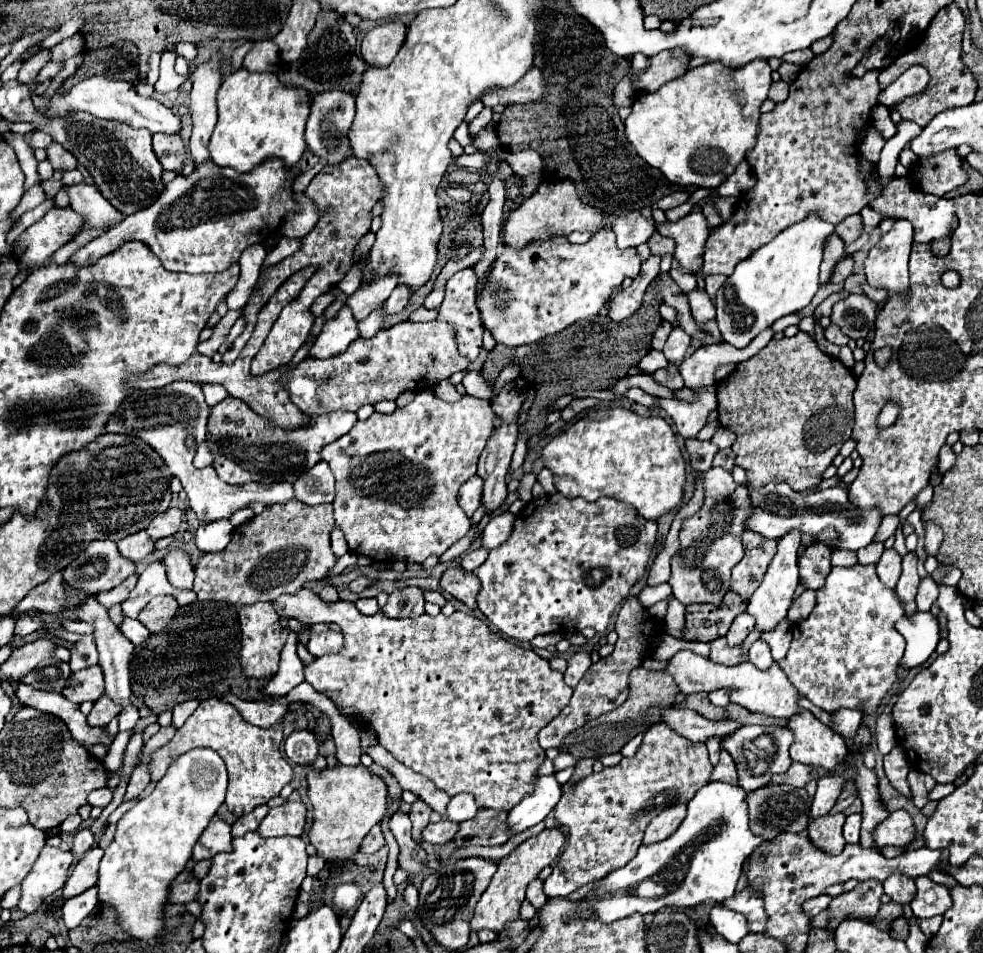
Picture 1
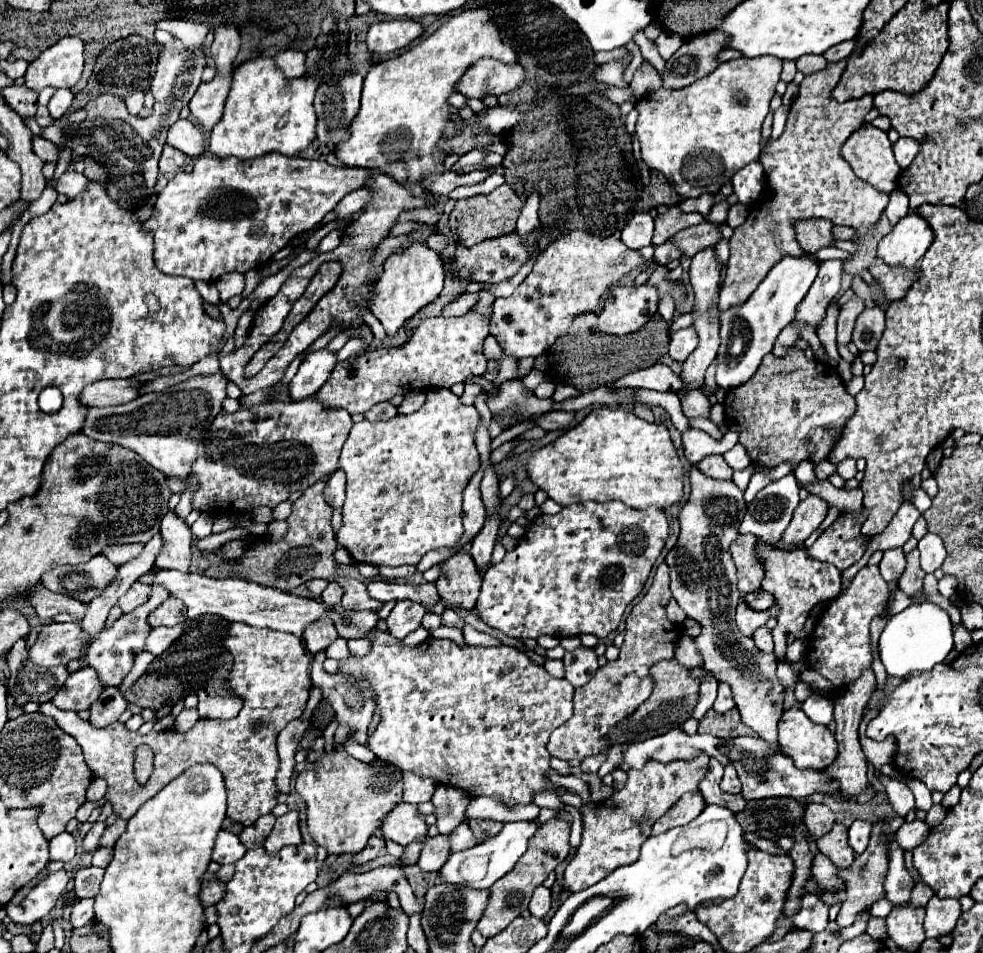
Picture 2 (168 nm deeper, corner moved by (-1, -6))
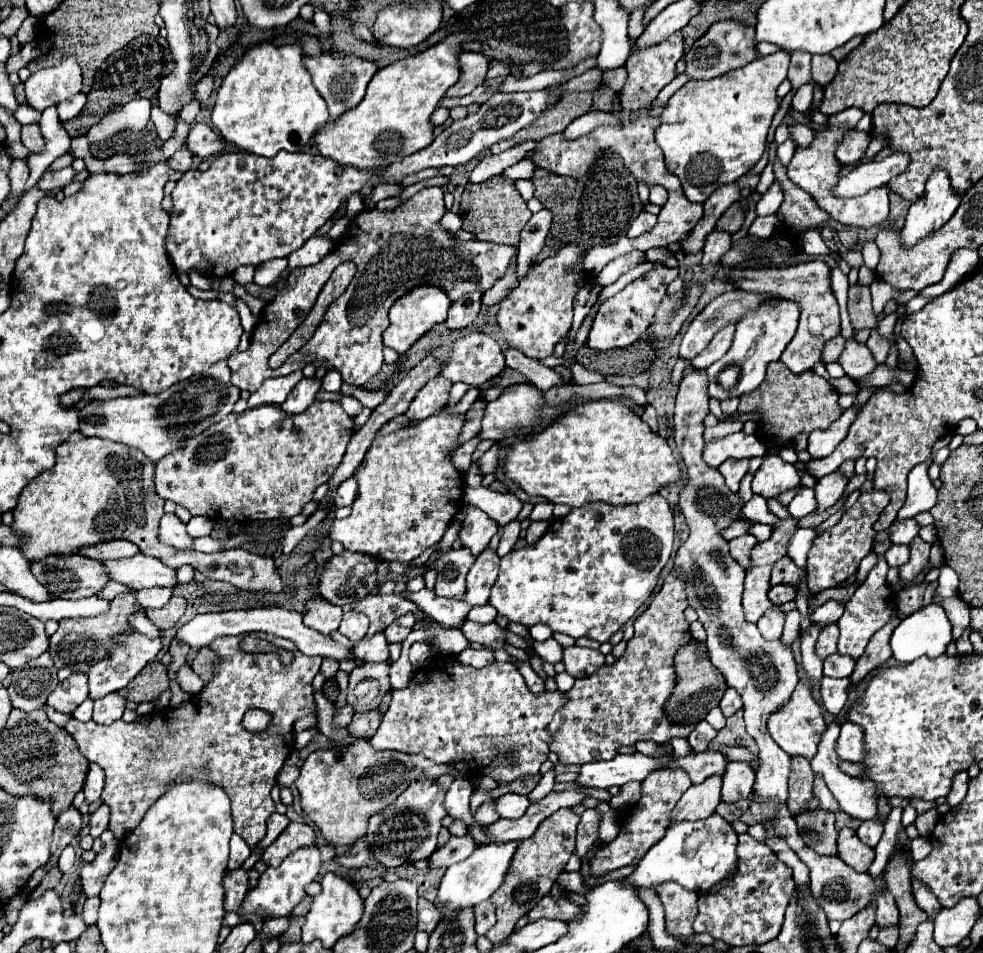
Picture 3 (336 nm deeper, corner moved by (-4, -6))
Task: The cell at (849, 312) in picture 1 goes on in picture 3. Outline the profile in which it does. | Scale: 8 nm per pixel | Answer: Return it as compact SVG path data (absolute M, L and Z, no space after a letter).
M877 328L871 330L871 336L867 340L867 348L871 350L871 354L873 354L873 358L875 358L877 364L885 364L885 360L889 356L889 342L879 336Z

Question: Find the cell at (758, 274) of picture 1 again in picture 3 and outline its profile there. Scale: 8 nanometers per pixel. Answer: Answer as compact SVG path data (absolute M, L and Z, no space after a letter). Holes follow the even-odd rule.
M779 300L775 306L773 306L773 302L763 302L755 312L747 314L737 324L735 338L733 338L733 344L727 350L727 354L705 370L707 380L709 380L709 390L707 390L709 392L709 398L715 398L715 400L721 402L721 400L735 398L735 396L741 396L745 392L753 392L755 388L759 388L759 384L765 380L767 364L779 360L781 354L785 352L787 344L793 340L795 330L797 330L797 320L799 320L799 306L793 300ZM731 364L739 366L741 374L739 374L737 384L731 390L725 390L725 388L721 388L717 384L717 374L725 366L731 366Z

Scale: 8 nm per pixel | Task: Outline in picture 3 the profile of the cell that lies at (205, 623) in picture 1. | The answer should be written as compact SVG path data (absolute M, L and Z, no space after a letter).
M153 660L123 690L119 690L119 694L131 702L153 702L153 698L167 690L167 686L169 686L167 668L161 662Z

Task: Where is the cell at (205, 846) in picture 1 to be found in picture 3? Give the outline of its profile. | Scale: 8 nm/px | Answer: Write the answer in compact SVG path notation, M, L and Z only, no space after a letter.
M239 834L231 836L231 856L229 856L229 870L237 870L243 866L243 862L249 858L251 848L241 840Z

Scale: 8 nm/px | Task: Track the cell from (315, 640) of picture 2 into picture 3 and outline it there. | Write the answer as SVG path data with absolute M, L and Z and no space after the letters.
M317 596L317 598L311 598L307 600L305 608L303 608L303 622L317 630L317 632L323 632L323 634L331 634L333 630L339 628L339 622L341 622L341 608L327 602L325 598Z

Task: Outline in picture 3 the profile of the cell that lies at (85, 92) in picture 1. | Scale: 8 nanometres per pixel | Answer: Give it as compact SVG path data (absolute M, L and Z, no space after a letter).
M195 124L187 136L187 144L189 144L189 150L203 160L209 156L221 154L227 146L225 140L217 134L217 130L213 130L207 124Z

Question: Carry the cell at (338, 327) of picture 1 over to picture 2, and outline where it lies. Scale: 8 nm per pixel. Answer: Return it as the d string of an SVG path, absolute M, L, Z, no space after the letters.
M328 348L310 352L302 360L296 376L290 382L290 398L304 400L304 398L314 396L322 388L322 384L328 380L336 362L338 362L336 352L332 352Z

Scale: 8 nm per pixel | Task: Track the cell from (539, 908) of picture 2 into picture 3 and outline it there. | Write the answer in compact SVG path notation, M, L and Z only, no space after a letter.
M545 896L529 914L529 922L535 922L535 920L541 920L541 918L559 918L559 920L569 920L569 918L575 918L579 914L579 906L569 902L567 898L551 898L551 896Z

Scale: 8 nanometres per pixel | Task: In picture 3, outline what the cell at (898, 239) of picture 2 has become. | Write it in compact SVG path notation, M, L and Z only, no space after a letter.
M935 170L925 184L925 194L911 204L905 226L901 230L903 246L915 246L919 238L941 228L957 210L961 194L953 190L945 170Z

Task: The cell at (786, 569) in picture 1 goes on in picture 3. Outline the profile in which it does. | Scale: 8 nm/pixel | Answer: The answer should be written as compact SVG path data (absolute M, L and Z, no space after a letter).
M835 470L835 472L827 474L827 476L823 476L815 486L815 494L817 494L817 502L819 502L817 512L823 512L829 506L833 506L843 496L847 482L849 480L843 476L841 470Z

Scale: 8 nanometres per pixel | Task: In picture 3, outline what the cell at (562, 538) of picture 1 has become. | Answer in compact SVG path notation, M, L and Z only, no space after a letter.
M653 494L653 496L647 496L643 502L637 502L637 504L627 504L627 506L611 506L611 504L605 504L605 502L589 502L589 504L583 504L579 508L573 508L565 518L559 518L555 520L547 534L535 542L535 544L529 544L521 550L513 550L509 552L507 556L501 558L501 568L499 568L499 576L497 576L497 582L493 584L491 588L491 600L489 604L493 604L497 608L499 614L507 616L507 620L513 620L513 622L519 622L527 628L543 622L547 624L553 632L563 632L571 638L581 638L581 636L587 636L591 640L597 640L597 642L607 642L629 618L635 616L635 612L647 602L647 598L651 596L655 584L657 584L657 578L659 578L659 572L663 570L663 566L667 564L669 556L671 556L674 543L674 514L673 510L669 508L667 500L659 494Z

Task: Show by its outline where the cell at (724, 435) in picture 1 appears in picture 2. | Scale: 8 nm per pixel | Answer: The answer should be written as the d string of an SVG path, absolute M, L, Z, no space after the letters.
M736 444L728 454L724 454L724 460L728 460L728 466L734 468L734 470L742 470L742 468L746 468L750 464L748 454L740 444Z

